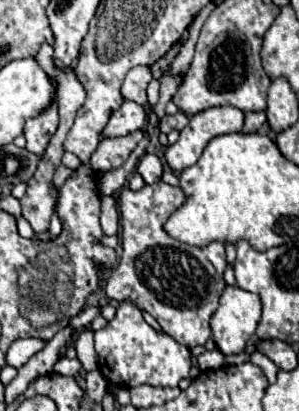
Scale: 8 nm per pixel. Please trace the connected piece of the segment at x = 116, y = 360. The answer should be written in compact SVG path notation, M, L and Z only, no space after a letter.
M121 301L117 307L115 317L101 329L95 333L95 351L99 355L99 371L101 375L111 383L111 385L119 385L125 389L137 387L137 385L153 385L153 387L177 387L179 381L183 377L189 375L191 369L191 353L189 347L177 343L171 335L167 335L165 331L155 331L151 325L145 323L139 307L133 301Z

